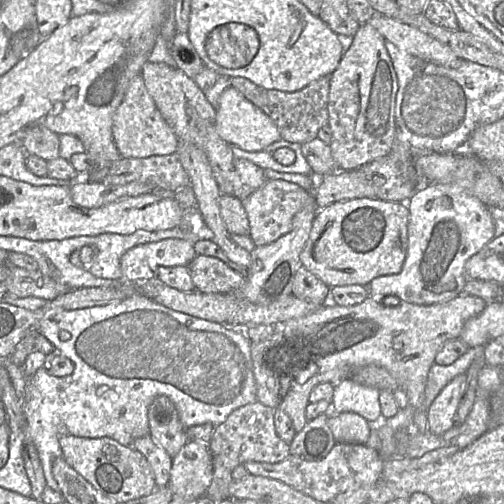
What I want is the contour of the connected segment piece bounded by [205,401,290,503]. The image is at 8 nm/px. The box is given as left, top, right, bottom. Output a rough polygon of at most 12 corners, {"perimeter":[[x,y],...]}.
{"perimeter":[[256,401],[215,427],[205,497],[228,499],[232,472],[290,455],[274,411]]}

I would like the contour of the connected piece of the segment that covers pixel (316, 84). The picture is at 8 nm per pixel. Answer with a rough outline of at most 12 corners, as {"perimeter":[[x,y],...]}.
{"perimeter":[[243,77],[231,86],[303,144],[327,125],[330,78],[295,92]]}

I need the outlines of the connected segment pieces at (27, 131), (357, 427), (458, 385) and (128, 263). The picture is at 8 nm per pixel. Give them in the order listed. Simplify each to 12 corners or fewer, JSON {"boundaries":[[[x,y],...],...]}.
{"boundaries":[[[45,126],[22,131],[26,155],[59,156],[59,135]],[[357,413],[331,414],[336,442],[365,444],[371,423]],[[466,373],[454,377],[426,409],[427,430],[442,434],[468,385]],[[169,238],[129,249],[122,280],[154,279],[159,267],[188,266],[193,243]]]}

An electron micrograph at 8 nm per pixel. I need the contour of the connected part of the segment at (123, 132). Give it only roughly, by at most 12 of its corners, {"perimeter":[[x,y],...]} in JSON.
{"perimeter":[[141,75],[113,115],[120,158],[170,155],[180,142]]}

